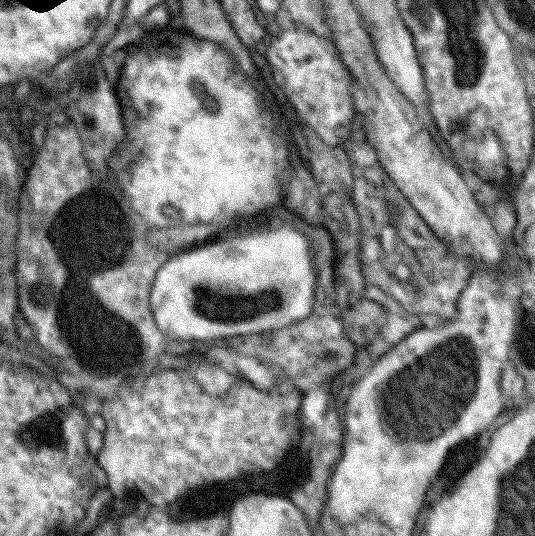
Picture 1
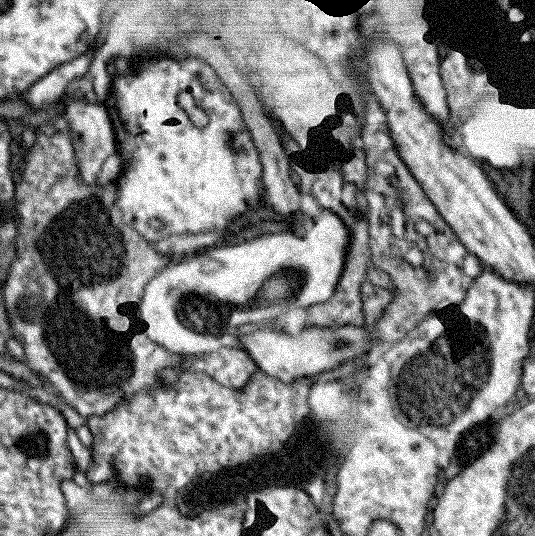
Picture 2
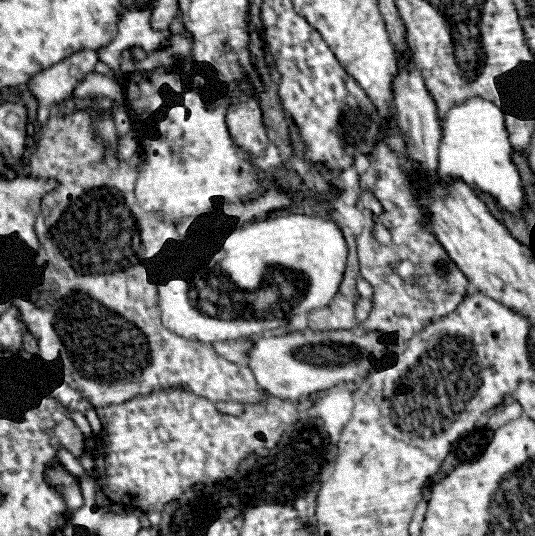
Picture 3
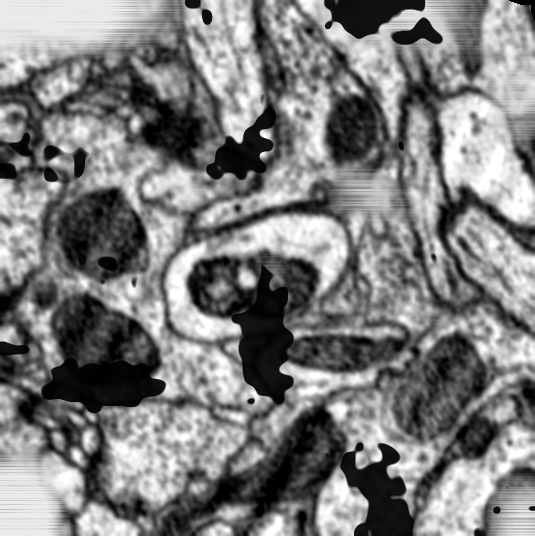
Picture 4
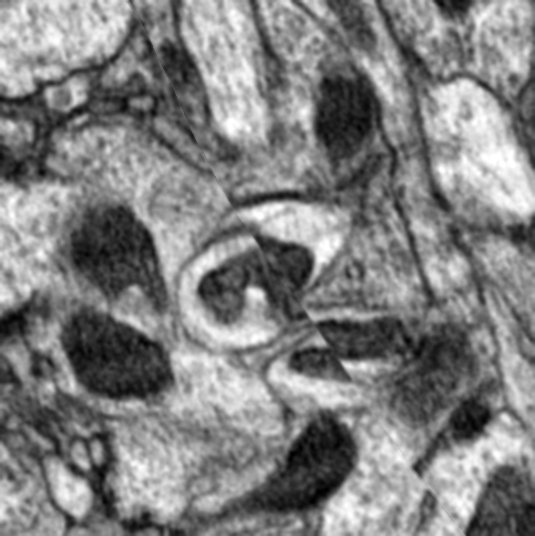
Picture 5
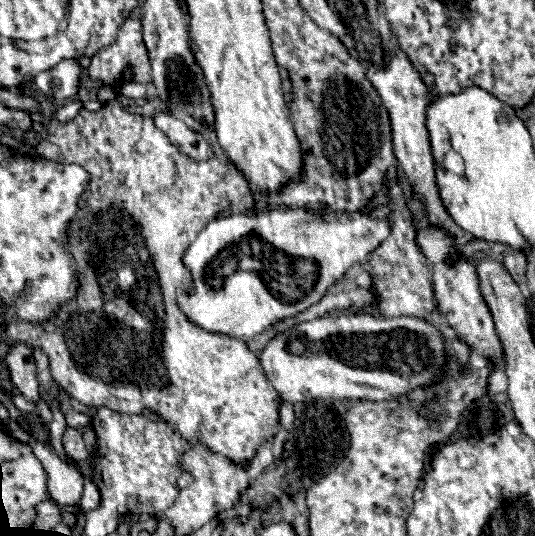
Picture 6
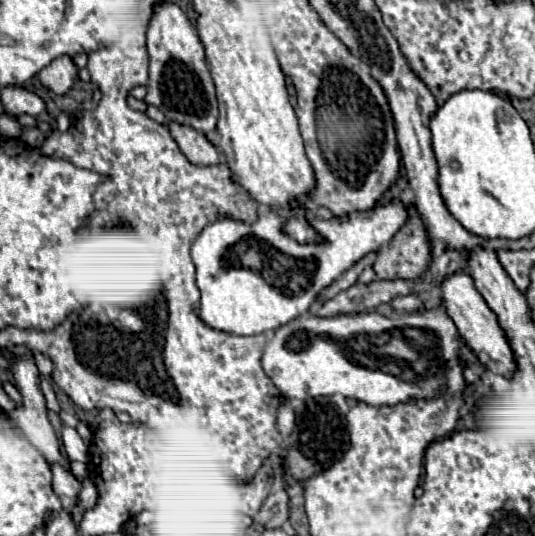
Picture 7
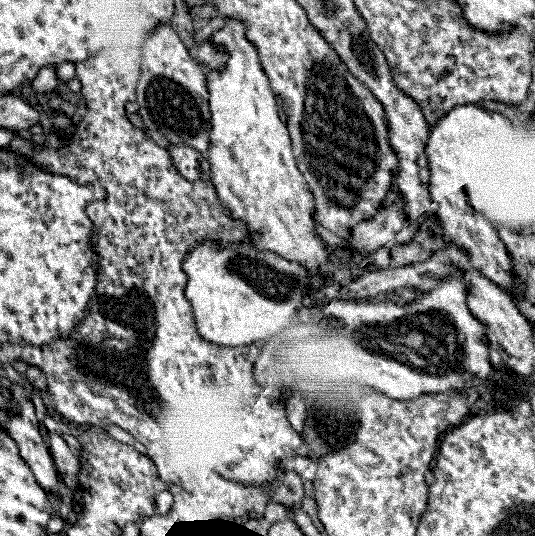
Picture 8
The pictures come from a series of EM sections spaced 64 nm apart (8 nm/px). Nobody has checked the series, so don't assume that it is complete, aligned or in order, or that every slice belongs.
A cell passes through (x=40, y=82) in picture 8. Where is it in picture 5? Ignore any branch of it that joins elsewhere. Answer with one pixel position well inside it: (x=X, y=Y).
(x=74, y=94)

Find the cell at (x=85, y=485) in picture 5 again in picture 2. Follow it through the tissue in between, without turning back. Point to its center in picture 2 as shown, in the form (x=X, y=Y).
(x=104, y=492)

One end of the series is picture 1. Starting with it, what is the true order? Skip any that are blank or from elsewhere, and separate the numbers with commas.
1, 2, 3, 4, 5, 6, 7, 8

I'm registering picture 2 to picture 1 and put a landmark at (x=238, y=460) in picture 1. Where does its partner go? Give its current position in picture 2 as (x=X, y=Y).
(x=250, y=447)

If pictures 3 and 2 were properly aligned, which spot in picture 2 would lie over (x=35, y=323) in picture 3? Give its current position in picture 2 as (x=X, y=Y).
(x=23, y=336)

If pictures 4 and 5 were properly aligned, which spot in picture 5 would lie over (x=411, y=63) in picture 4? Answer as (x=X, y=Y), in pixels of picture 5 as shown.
(x=403, y=51)

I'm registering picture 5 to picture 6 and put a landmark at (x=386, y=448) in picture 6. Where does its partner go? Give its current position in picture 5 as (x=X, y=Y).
(x=394, y=460)

